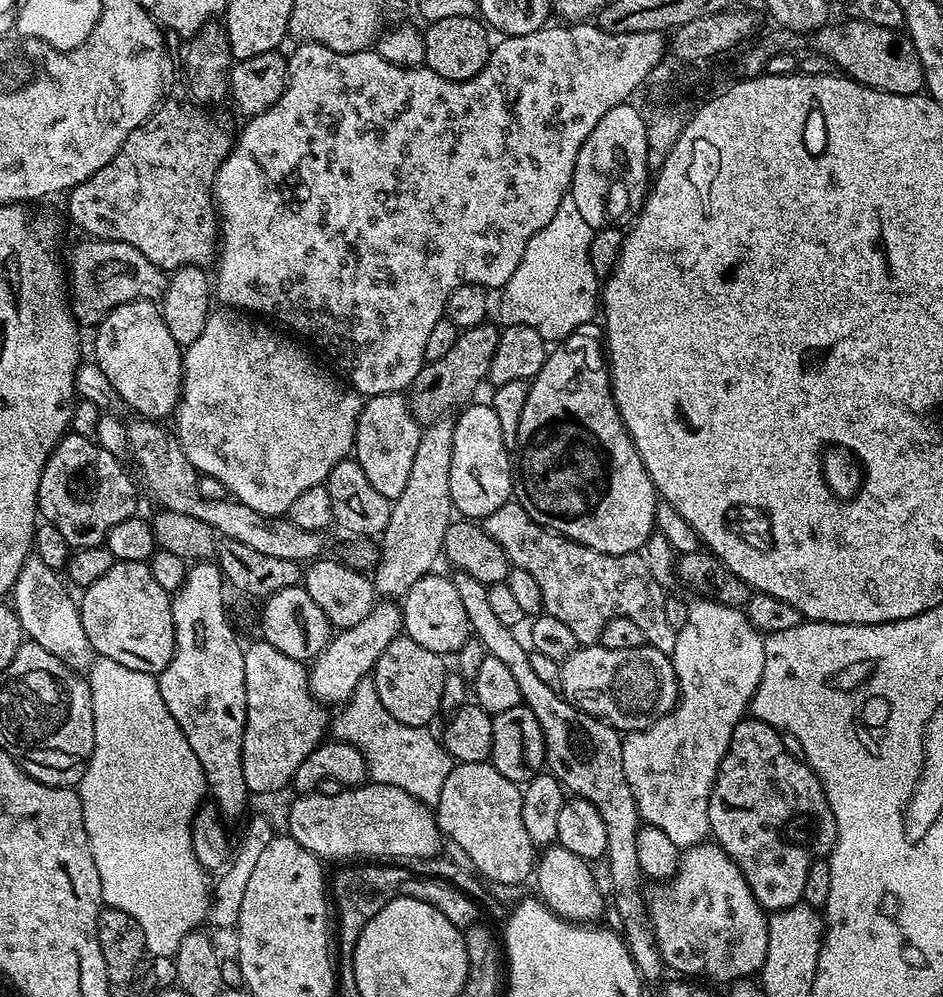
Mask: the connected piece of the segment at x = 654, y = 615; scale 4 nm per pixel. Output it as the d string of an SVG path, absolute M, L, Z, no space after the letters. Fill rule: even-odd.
M510 498L502 506L498 506L494 514L483 517L482 526L490 534L490 538L494 538L494 542L502 546L502 550L508 556L509 565L512 568L526 570L526 574L530 574L534 582L538 582L538 587L542 590L544 612L558 618L558 622L570 626L577 645L587 646L597 643L604 624L613 620L615 616L621 616L630 618L630 622L635 622L642 629L645 641L651 647L669 654L674 650L677 630L670 626L669 619L666 618L665 585L654 580L640 552L627 552L617 556L602 554L598 550L587 548L570 538L560 536L557 532L549 532L541 524L534 522L530 514L526 514L519 500L515 498Z

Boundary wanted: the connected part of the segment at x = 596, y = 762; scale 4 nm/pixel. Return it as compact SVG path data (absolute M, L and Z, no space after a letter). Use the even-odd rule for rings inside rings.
M453 571L450 579L454 582L454 590L458 590L458 595L462 597L462 607L466 610L471 635L482 642L487 655L499 658L510 669L510 674L514 674L514 682L518 682L521 701L530 710L534 710L534 718L538 718L544 735L547 771L573 797L588 800L602 814L602 822L606 822L608 872L612 875L616 912L620 915L621 926L624 927L622 936L628 945L628 953L632 955L632 961L645 981L663 981L663 976L666 975L664 959L656 945L654 930L648 917L644 889L646 877L638 862L638 834L642 821L634 802L634 794L630 790L630 782L626 782L626 770L622 770L624 741L621 733L605 720L578 710L557 689L546 686L537 677L537 672L530 666L529 649L525 641L521 637L520 641L513 629L502 626L502 621L494 615L488 597L488 585L478 582L478 578L470 578L470 574L465 572Z

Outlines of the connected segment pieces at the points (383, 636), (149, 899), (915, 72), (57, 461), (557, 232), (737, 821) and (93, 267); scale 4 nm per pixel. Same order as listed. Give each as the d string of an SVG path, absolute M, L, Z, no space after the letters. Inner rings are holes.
M384 598L377 602L358 622L358 626L337 631L328 645L316 655L308 668L308 687L312 695L325 705L343 705L354 694L358 682L371 673L372 668L382 658L382 650L394 642L404 632L404 614L399 603Z
M96 656L91 668L86 672L86 679L92 691L94 742L96 745L92 751L92 757L88 760L88 768L84 771L84 777L80 779L78 791L90 850L94 854L94 866L98 866L98 878L102 882L104 904L109 908L117 908L130 914L130 918L134 918L138 922L138 926L142 926L144 946L151 955L174 957L179 943L185 936L197 931L202 925L200 923L209 919L209 908L212 902L213 881L210 879L209 873L205 872L203 866L198 862L192 849L192 819L206 796L204 771L198 758L194 755L194 750L190 750L190 742L186 742L186 734L182 734L178 722L174 722L174 714L170 714L170 710L166 710L166 702L162 702L159 679L153 673L130 670L130 666L122 666L118 662L114 662L114 658Z
M845 19L844 24L829 23L819 28L811 37L812 44L828 60L837 64L839 71L850 80L857 80L867 88L877 88L880 92L893 92L895 96L915 96L925 87L923 64L919 61L918 50L909 35L895 28L874 26L870 22Z
M69 431L57 442L38 482L36 507L47 523L58 526L69 549L104 544L118 522L126 522L126 518L137 515L137 481L128 477L124 467L121 460L114 458L110 450L96 443L91 436Z
M571 194L558 202L554 218L526 242L522 262L504 283L500 296L500 316L505 325L530 326L545 342L563 342L598 312L598 277L590 266L590 242L594 229L578 210Z
M755 718L740 720L738 726L734 726L734 734L730 738L730 746L726 750L726 754L720 763L720 769L716 775L716 781L712 787L710 802L708 803L710 832L714 837L715 843L719 844L726 855L740 867L742 874L746 878L746 882L750 886L750 890L754 894L754 898L760 903L760 907L772 914L792 908L803 901L804 887L808 881L810 866L815 860L831 856L832 848L836 844L834 810L830 810L830 802L826 802L826 794L824 793L824 787L820 784L819 775L813 772L803 759L797 758L797 760L795 760L795 758L788 753L788 748L784 745L783 739L785 740L785 737L781 735L777 729L773 728L771 724L767 724Z
M80 238L76 256L66 260L66 284L70 289L70 312L81 325L91 325L92 312L103 314L135 300L159 301L168 288L169 273L163 272L142 250L114 238ZM73 292L73 296L72 296Z

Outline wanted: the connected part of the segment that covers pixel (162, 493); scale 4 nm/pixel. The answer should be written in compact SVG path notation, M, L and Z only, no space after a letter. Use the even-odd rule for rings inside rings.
M132 418L127 421L128 425L128 447L130 449L131 459L134 461L137 460L136 468L140 471L139 479L142 481L144 479L144 484L148 487L148 492L153 496L154 499L158 500L158 504L160 508L169 508L170 510L178 510L178 514L191 514L193 518L202 518L202 522L206 522L216 533L218 533L221 537L227 538L229 540L233 540L234 542L243 542L245 546L250 546L253 550L259 550L261 554L270 554L273 558L286 558L287 560L294 560L297 562L311 562L313 560L321 559L325 555L324 552L324 538L326 538L324 532L311 532L310 530L302 530L302 526L294 526L294 522L290 519L285 518L283 515L279 516L264 516L262 513L259 513L258 510L252 510L250 506L246 506L237 502L232 498L225 498L222 500L204 500L202 498L202 494L198 490L198 482L200 481L200 476L198 475L196 468L191 464L190 460L183 452L183 448L177 440L177 435L175 431L169 430L168 432L163 427L165 426L163 423L150 420L147 418Z

